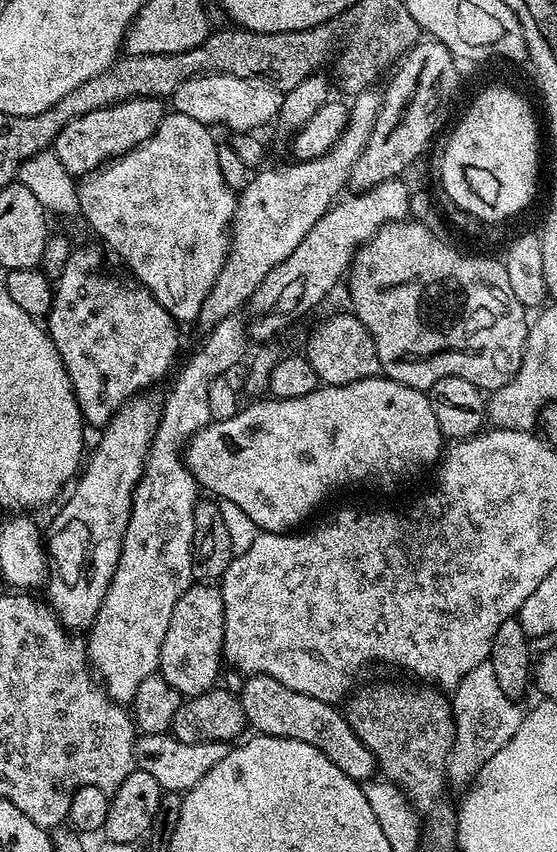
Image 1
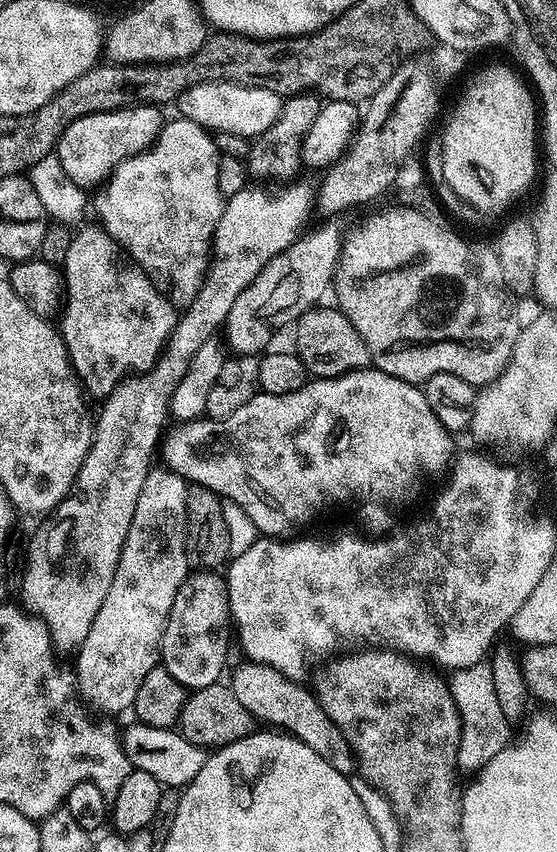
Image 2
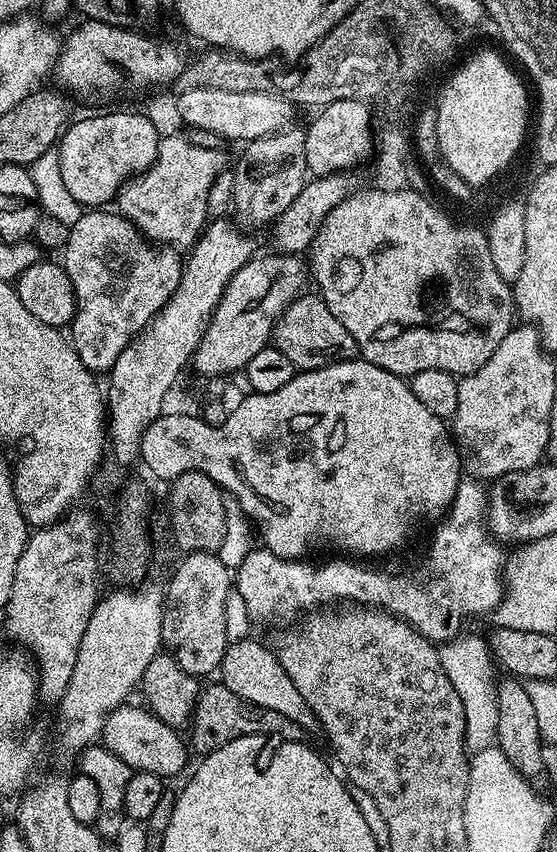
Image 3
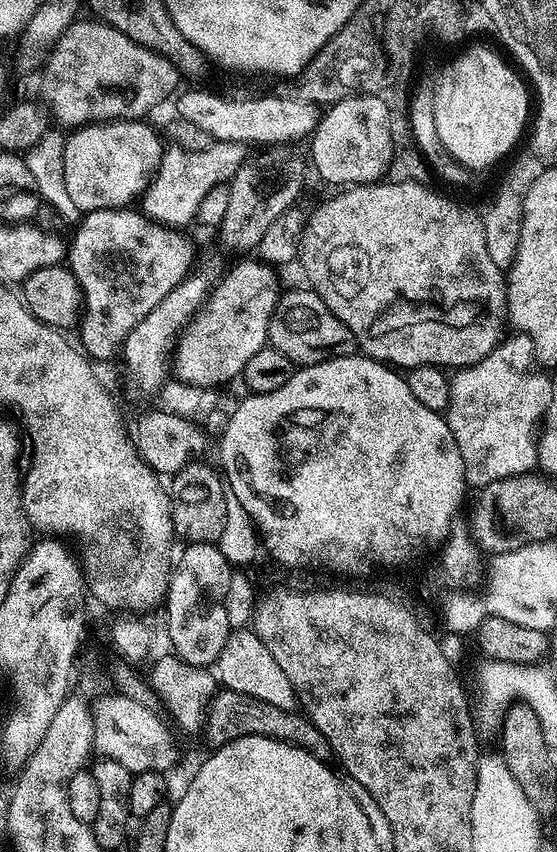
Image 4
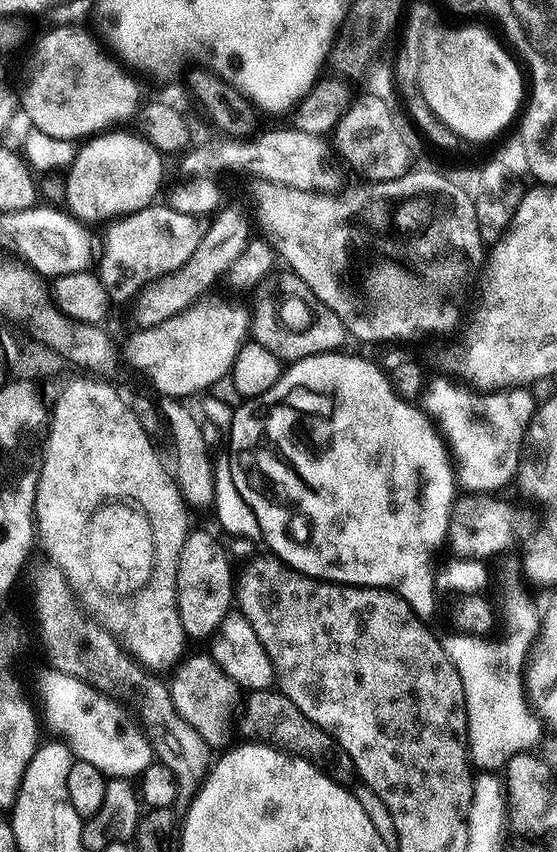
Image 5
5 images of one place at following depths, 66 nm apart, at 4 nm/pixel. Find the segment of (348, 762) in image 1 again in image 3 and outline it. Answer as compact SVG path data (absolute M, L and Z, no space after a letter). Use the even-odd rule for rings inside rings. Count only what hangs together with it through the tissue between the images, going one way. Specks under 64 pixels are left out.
M236 640L229 643L228 649L218 669L219 683L226 686L238 698L250 702L254 706L266 706L266 710L275 710L278 714L286 714L294 722L304 728L305 733L317 731L316 715L306 706L306 698L298 694L298 686L290 682L290 674L282 670L282 662L276 657L275 651L256 640Z

